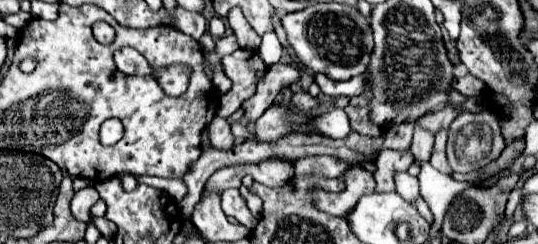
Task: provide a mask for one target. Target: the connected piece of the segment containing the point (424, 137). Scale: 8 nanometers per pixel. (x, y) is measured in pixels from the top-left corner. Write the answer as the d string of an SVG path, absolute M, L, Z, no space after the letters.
M418 130L414 134L414 146L412 146L418 166L422 166L422 164L426 164L430 160L432 148L434 148L434 136L428 134L426 130Z

